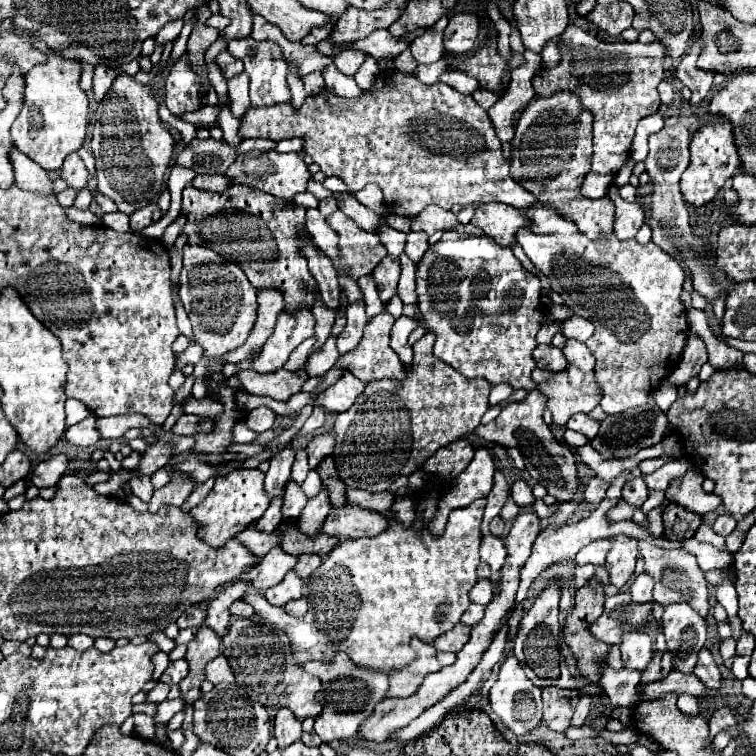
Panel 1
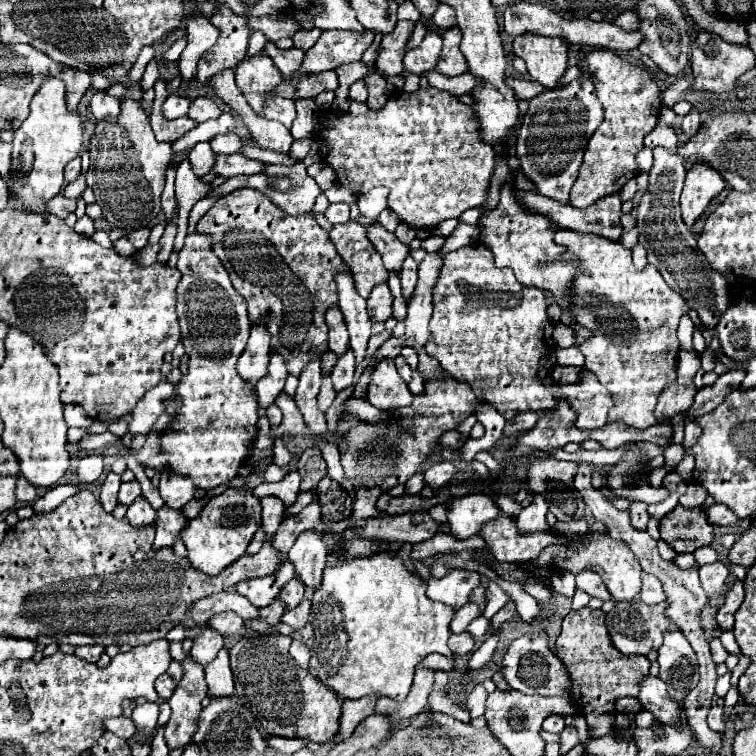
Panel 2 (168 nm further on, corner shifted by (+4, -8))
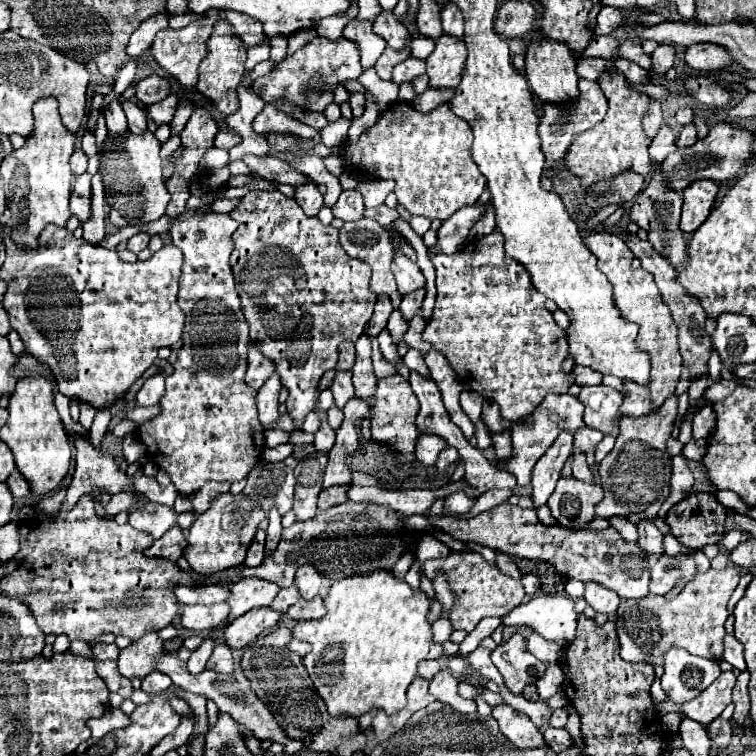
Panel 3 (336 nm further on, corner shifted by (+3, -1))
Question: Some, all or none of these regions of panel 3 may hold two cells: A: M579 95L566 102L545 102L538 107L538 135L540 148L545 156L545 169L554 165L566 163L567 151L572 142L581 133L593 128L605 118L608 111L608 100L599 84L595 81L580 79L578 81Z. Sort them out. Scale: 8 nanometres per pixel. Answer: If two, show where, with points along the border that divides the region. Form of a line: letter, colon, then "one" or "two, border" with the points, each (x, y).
A: one

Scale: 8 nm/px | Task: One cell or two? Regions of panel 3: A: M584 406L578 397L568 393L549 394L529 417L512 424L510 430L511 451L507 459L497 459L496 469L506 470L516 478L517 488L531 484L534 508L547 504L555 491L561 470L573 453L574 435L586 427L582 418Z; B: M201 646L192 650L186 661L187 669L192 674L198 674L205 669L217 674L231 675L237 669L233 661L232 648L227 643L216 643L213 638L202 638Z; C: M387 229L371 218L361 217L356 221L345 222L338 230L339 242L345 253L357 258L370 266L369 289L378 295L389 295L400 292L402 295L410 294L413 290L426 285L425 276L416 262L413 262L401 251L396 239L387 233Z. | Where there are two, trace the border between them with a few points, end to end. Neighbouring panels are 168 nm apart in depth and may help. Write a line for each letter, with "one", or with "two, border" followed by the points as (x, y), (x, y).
A: two, border (573, 435), (562, 432), (538, 458), (532, 467), (530, 483)
B: two, border (216, 643), (205, 664), (206, 668)
C: two, border (395, 242), (389, 267), (397, 289)

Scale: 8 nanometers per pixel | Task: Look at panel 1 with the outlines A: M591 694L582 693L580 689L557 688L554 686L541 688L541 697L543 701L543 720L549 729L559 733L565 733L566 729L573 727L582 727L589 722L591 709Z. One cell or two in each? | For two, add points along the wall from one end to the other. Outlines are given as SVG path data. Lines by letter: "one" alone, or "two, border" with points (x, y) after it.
A: two, border (582, 693), (574, 708), (570, 720), (571, 724)

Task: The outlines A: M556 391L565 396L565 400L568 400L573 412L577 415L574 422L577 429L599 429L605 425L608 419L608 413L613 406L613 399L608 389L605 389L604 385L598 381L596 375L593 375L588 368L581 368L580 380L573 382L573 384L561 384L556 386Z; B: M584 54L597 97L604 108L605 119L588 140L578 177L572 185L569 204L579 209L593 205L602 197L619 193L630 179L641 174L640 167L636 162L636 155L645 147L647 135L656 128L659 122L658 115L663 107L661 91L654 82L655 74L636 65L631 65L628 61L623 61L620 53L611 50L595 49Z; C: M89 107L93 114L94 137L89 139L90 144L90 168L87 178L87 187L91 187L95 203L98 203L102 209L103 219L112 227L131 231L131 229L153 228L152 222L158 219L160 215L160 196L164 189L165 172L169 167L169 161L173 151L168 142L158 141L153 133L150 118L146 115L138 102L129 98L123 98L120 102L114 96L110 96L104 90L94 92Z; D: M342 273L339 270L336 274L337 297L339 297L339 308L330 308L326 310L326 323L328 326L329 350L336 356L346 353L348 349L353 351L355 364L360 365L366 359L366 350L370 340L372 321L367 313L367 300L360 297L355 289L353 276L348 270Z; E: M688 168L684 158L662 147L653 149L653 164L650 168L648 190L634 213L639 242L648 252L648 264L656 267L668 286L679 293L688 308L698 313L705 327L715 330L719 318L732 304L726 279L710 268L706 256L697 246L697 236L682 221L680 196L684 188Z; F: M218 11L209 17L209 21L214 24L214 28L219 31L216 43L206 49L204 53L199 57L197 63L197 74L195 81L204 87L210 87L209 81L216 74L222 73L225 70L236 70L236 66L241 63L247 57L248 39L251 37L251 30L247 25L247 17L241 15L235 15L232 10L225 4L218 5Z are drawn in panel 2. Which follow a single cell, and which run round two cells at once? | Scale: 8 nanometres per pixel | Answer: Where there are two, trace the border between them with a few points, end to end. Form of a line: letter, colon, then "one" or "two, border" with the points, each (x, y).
A: one
B: one
C: two, border (121, 102), (118, 116), (94, 121)
D: two, border (339, 308), (338, 311), (343, 317), (348, 331), (348, 344), (350, 348)
E: one
F: one

